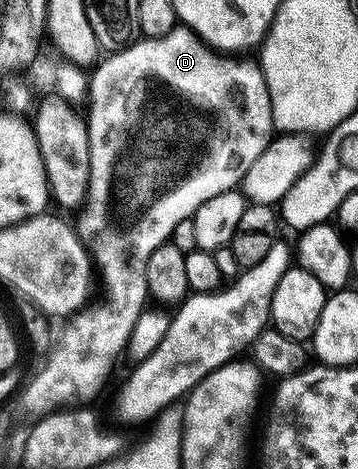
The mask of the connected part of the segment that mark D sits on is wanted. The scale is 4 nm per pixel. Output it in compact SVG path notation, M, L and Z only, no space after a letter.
M175 27L168 31L168 35L163 37L147 37L139 39L132 45L124 49L111 52L110 57L99 60L92 76L88 81L88 124L90 126L90 186L86 192L86 199L77 214L76 232L83 238L88 246L88 252L93 264L102 272L102 281L106 284L106 302L103 305L91 304L81 311L73 314L72 320L62 329L62 338L57 338L56 348L47 356L46 366L35 375L30 381L30 386L26 389L26 405L30 409L39 409L39 414L45 415L51 411L57 411L71 403L86 403L89 397L94 397L102 389L102 384L110 377L110 372L114 369L114 357L123 356L124 350L132 335L133 325L137 321L143 310L147 308L148 294L146 291L146 264L148 259L152 259L152 251L156 247L167 244L176 227L184 219L193 217L194 212L200 207L200 203L208 203L215 195L220 195L224 191L241 186L242 176L256 163L257 157L270 146L276 130L272 119L272 107L270 106L270 96L266 86L259 74L254 73L246 65L241 65L238 61L233 61L233 56L219 55L211 49L205 41L201 41L194 32L185 27Z

